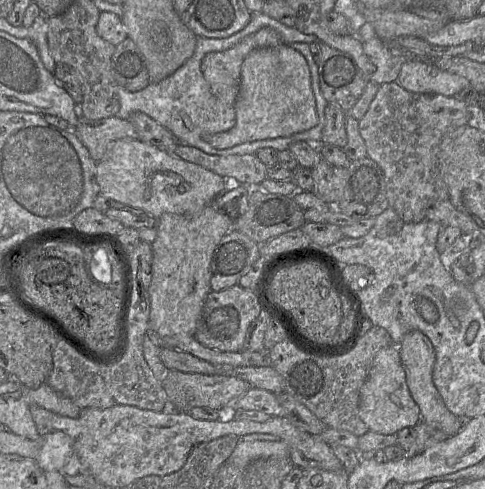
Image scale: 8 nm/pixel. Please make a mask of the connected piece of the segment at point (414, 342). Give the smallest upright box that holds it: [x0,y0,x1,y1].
[398,330,465,436]

